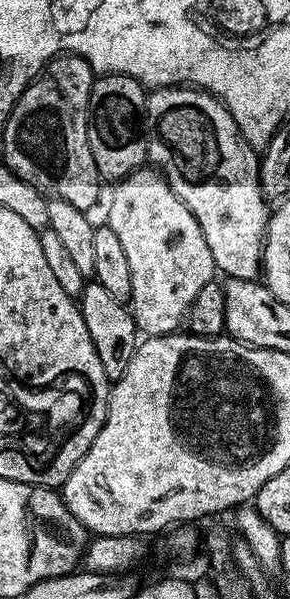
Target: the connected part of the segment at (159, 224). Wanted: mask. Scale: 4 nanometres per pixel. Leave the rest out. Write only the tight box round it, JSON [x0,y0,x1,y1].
[106,168,217,335]

